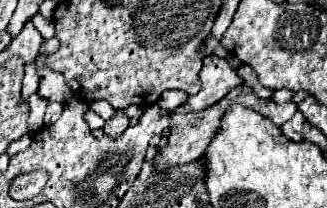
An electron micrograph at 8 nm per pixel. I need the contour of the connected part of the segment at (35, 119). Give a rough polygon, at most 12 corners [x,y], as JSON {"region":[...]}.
{"region":[[34,93],[30,101],[30,125],[44,125],[42,117],[50,101]]}

